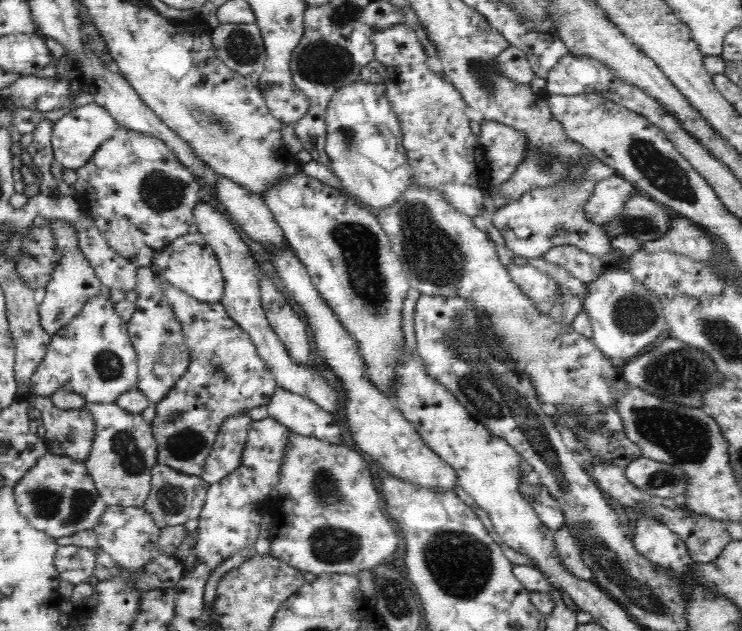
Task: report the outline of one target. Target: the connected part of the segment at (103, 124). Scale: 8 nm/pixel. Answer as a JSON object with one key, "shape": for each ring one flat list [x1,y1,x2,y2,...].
{"shape":[[96,102,72,109,68,114,53,122,51,145,54,149,55,160,64,168,70,168,74,171,82,168,94,156,94,152,106,140,112,138,114,130,118,126,119,124,114,120,114,117,108,114,108,110]]}

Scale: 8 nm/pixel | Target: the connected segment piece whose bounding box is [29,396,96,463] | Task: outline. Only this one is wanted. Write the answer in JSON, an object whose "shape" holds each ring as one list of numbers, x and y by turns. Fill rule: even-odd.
{"shape":[[35,396,29,406,37,408,41,412,41,419,45,426,45,445,47,452,62,457,68,456,74,461,82,461,86,463,90,457,92,450,92,442,94,442,94,417,86,407,76,410,64,410,54,405,51,397]]}

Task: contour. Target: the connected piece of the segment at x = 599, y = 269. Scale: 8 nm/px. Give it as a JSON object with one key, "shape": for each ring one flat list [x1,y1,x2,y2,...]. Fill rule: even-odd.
{"shape":[[556,246,546,252,542,258,546,262,550,262,555,267,563,267,570,275,574,275,583,283,590,283,602,275,606,267,611,270,618,268,628,272,630,270,630,256,626,254,620,256,591,256,580,250,576,246]]}

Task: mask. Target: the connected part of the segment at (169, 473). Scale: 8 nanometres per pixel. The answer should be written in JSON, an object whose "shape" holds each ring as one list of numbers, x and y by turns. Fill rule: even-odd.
{"shape":[[156,464,151,472,151,491,142,507,160,528,185,525,192,534,198,528,197,518,204,506,209,485,201,476,176,472,169,466]]}

